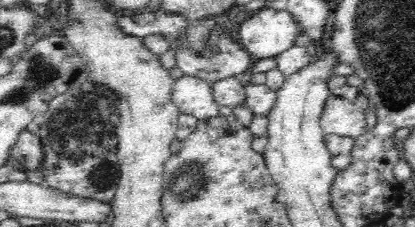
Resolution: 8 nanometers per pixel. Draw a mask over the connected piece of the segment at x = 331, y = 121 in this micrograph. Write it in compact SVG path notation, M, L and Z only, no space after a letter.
M331 95L321 118L321 127L325 134L356 139L365 133L367 119L364 109Z

